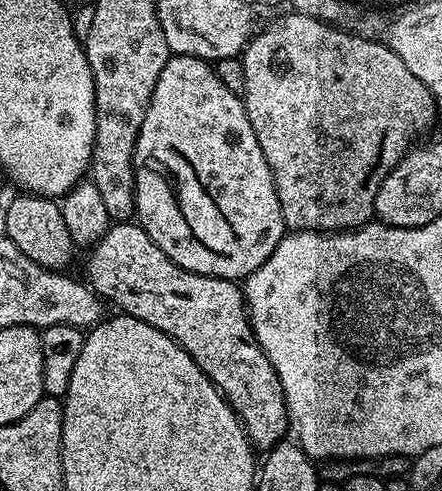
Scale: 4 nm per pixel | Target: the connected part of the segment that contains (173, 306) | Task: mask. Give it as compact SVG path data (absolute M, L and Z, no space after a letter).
M115 221L107 232L91 244L87 255L86 282L92 291L104 301L116 303L118 310L132 315L175 339L197 361L197 365L213 381L224 399L243 423L247 437L259 449L270 449L288 434L287 406L281 389L281 381L265 353L251 333L251 321L247 318L242 286L234 279L218 279L212 275L193 273L178 267L168 255L161 253L149 233L135 221Z

